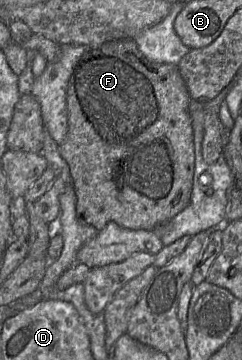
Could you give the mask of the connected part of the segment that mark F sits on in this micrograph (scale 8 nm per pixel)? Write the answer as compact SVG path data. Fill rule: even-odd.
M133 39L85 48L67 88L68 130L59 145L69 166L80 222L101 231L109 222L129 230L165 225L190 203L195 168L190 94L178 67L149 61Z

